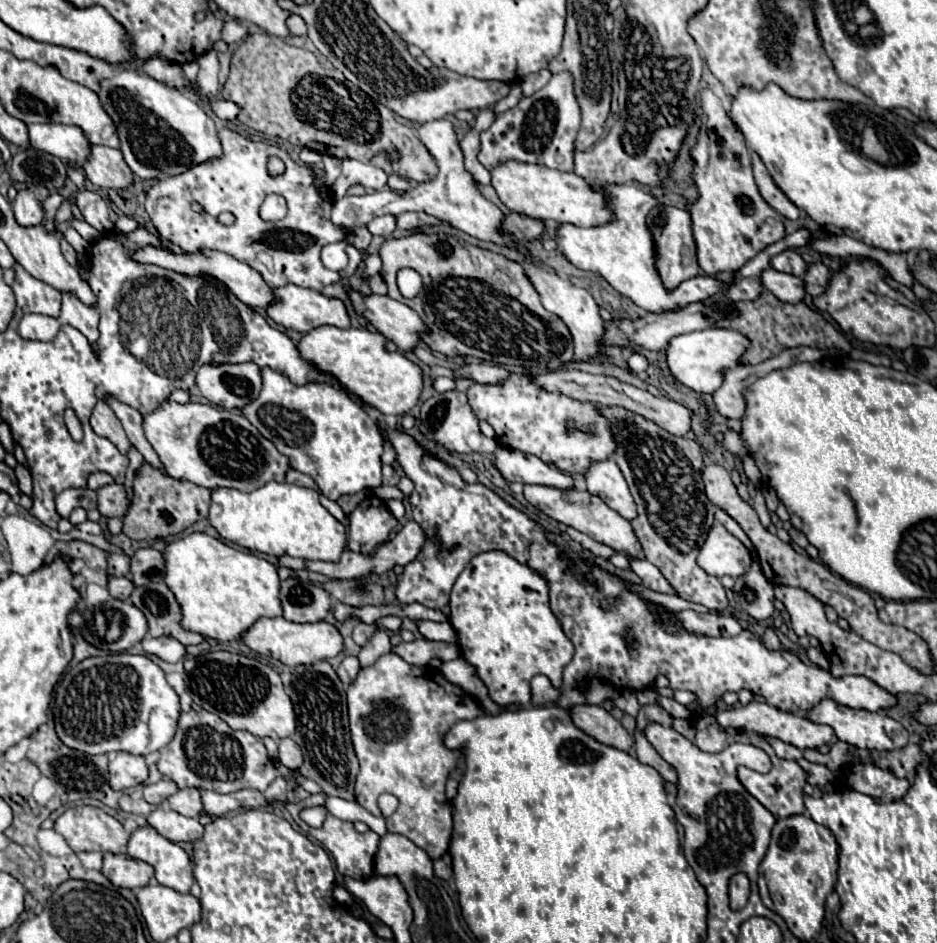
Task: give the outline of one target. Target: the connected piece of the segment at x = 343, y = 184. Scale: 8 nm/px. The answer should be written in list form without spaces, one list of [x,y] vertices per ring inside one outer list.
[[[343,159],[341,174],[333,184],[333,196],[337,196],[337,200],[341,199],[355,184],[361,184],[373,190],[383,190],[387,186],[387,174],[377,166],[355,159]]]

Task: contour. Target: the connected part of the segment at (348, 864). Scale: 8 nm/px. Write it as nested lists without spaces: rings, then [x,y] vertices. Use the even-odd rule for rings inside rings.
[[[317,794],[317,796],[309,796],[309,798],[303,800],[303,802],[285,802],[285,808],[289,810],[289,814],[291,814],[293,820],[297,822],[297,826],[299,826],[307,836],[315,838],[315,840],[333,856],[335,866],[337,866],[337,870],[339,870],[341,874],[351,876],[351,878],[355,878],[355,880],[367,880],[367,878],[371,878],[371,876],[375,874],[375,862],[373,862],[373,860],[375,860],[375,854],[377,854],[377,848],[379,848],[379,840],[381,840],[381,838],[379,838],[375,832],[371,832],[371,830],[369,830],[367,834],[359,834],[359,832],[353,828],[351,822],[339,820],[339,818],[335,818],[333,814],[327,816],[325,824],[323,824],[319,830],[307,826],[307,824],[299,818],[299,810],[303,810],[303,808],[307,808],[307,806],[313,806],[313,804],[323,804],[323,802],[325,802],[323,794]]]

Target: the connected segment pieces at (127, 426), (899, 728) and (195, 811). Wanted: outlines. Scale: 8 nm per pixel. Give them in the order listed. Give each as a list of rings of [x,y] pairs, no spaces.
[[[109,398],[107,404],[109,404],[111,410],[115,412],[115,416],[121,420],[123,430],[125,430],[129,442],[143,454],[145,462],[151,464],[153,468],[165,472],[165,468],[161,466],[161,460],[157,458],[155,450],[149,446],[149,442],[147,442],[147,438],[145,438],[145,434],[143,434],[143,416],[141,416],[137,410],[133,410],[131,406],[125,406],[125,404],[121,404],[121,402],[115,400],[115,398]]]
[[[821,700],[813,710],[809,710],[807,714],[809,720],[819,722],[819,724],[827,724],[835,730],[837,738],[853,744],[857,748],[865,748],[865,750],[895,750],[895,748],[903,748],[909,740],[907,730],[903,728],[903,724],[899,724],[897,720],[879,714],[879,712],[867,712],[867,710],[851,710],[847,706],[841,706],[833,700]]]
[[[183,788],[177,790],[177,794],[173,794],[169,798],[169,804],[173,810],[177,810],[183,816],[191,816],[197,818],[203,812],[203,804],[201,804],[201,794],[197,788]]]

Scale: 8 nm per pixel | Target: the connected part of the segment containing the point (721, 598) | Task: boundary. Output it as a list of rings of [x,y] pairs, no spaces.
[[[597,408],[607,416],[611,432],[617,440],[615,462],[621,468],[639,516],[631,522],[645,558],[655,564],[673,584],[677,594],[689,602],[703,604],[709,610],[723,612],[729,602],[719,578],[705,574],[697,564],[697,554],[713,524],[715,506],[707,500],[701,480],[703,454],[701,446],[691,438],[673,436],[625,408]]]

